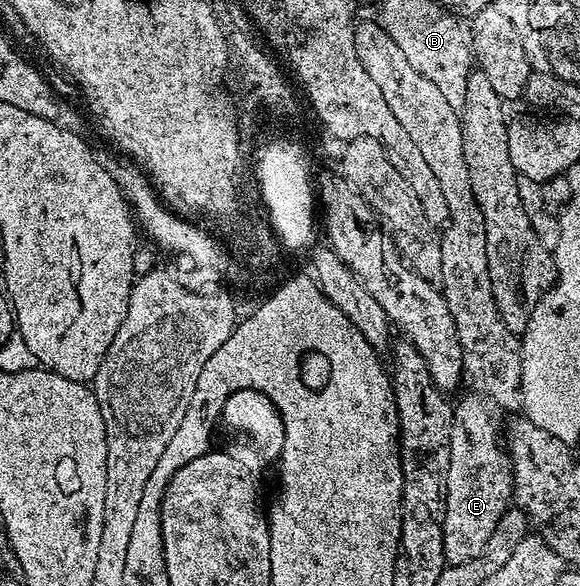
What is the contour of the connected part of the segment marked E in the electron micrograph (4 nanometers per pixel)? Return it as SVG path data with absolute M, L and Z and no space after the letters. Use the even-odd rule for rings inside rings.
M377 21L357 23L354 26L354 43L356 56L360 64L368 71L368 76L380 88L384 100L388 100L388 108L392 108L392 116L400 120L404 132L412 136L412 144L420 148L420 156L424 156L428 168L432 168L432 176L436 176L436 184L440 184L440 192L444 192L444 200L448 202L450 217L448 225L441 231L440 241L442 251L442 276L440 289L452 316L452 324L462 349L462 376L466 395L453 407L454 423L450 437L450 455L448 456L448 476L446 477L446 511L444 512L444 552L447 563L452 566L468 564L468 560L476 560L484 552L484 544L492 536L496 524L500 524L500 516L511 505L514 492L514 478L510 472L510 455L506 453L505 445L500 444L504 434L504 419L520 406L522 393L522 344L519 335L513 334L500 320L496 300L492 296L492 280L488 280L488 248L486 233L482 230L480 208L472 192L472 180L468 176L468 167L464 160L464 144L462 143L462 120L459 111L444 100L444 95L432 80L424 80L408 60L404 60L404 52L396 48L392 36L382 30Z

